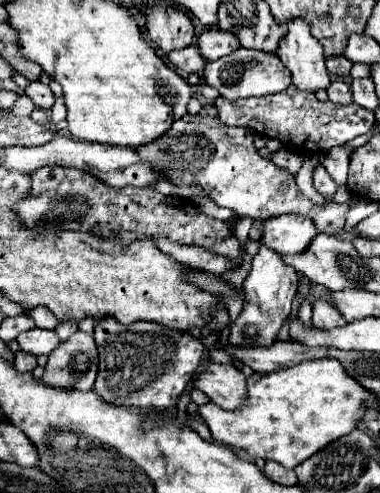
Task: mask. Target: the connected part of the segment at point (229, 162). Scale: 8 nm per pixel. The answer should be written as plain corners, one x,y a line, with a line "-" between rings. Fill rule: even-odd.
204,106
196,116
186,114
182,120
174,122
170,134
164,134
162,138
154,140
154,144
136,152
162,170
164,178
170,182
178,186
198,184
212,200
216,200
218,206
230,208
238,216
250,216
254,220
268,220
280,214
300,214
312,218
320,234
338,234
344,228
346,212
354,202
328,202
318,206
308,200
298,190
294,176
288,170
274,166
256,152
254,132
222,124
216,106

